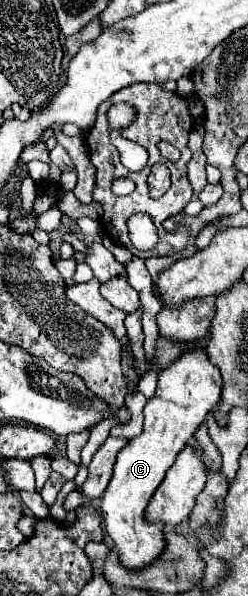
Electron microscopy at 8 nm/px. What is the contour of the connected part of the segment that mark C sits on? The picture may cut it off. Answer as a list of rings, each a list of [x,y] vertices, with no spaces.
[[[188,349],[176,361],[160,369],[158,389],[144,407],[144,429],[138,437],[118,453],[114,475],[102,495],[102,517],[108,535],[116,543],[116,551],[124,567],[138,569],[154,561],[162,547],[162,525],[146,523],[144,509],[162,483],[168,469],[174,465],[178,453],[194,439],[194,433],[222,399],[222,373],[210,361],[206,349]]]

